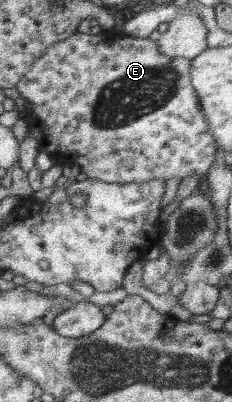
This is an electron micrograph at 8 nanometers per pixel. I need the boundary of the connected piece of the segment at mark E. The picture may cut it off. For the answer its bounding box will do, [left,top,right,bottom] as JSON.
[16,28,216,183]

